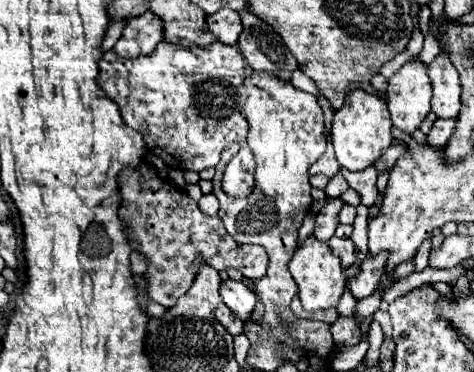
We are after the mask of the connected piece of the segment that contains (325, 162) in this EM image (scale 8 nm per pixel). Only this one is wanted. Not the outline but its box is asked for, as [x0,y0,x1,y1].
[309,142,339,178]

